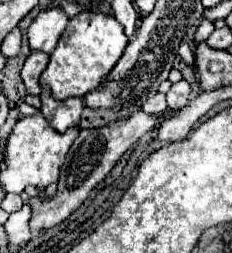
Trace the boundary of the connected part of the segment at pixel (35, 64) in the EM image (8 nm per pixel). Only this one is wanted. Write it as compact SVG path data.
M30 52L30 56L24 62L22 68L22 80L26 86L28 94L40 94L40 86L38 86L38 78L42 74L42 70L48 64L48 54L46 52Z

